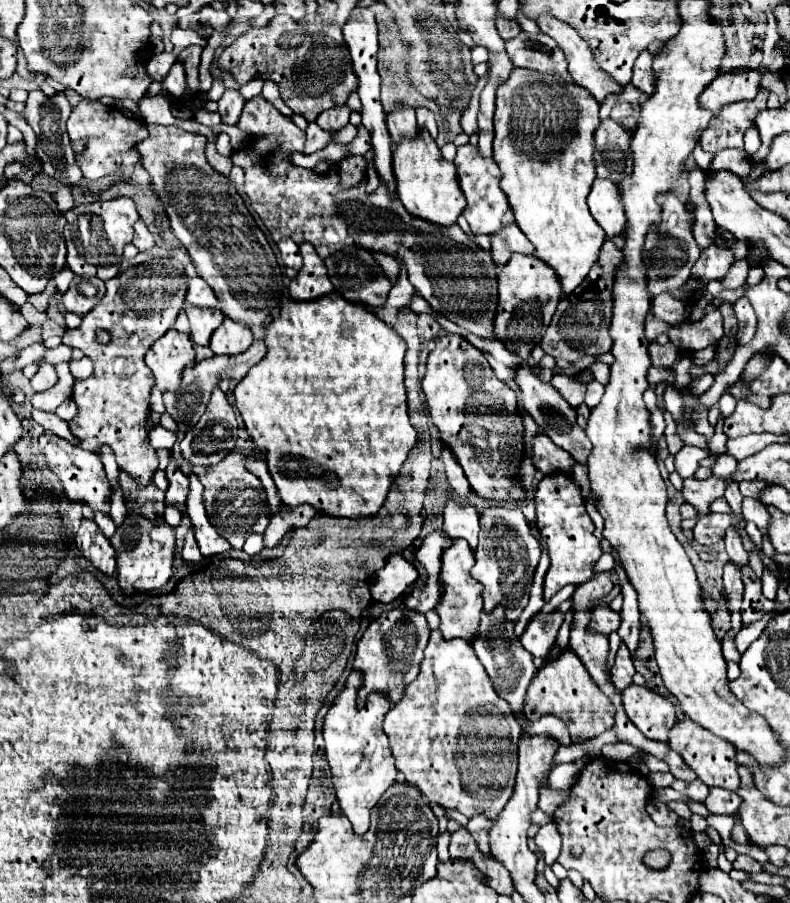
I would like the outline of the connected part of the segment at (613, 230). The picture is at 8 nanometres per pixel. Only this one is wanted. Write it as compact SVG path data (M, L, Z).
M596 178L588 194L588 206L594 220L604 228L608 238L614 238L624 232L626 218L624 206L620 202L620 192L610 180Z

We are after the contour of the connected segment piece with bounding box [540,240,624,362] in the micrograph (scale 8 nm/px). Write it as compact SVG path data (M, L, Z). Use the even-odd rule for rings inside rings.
M606 240L600 250L600 258L592 266L584 284L568 300L562 300L558 304L552 324L548 326L548 330L540 342L540 346L546 354L572 362L574 358L580 358L582 354L610 352L612 340L608 336L608 326L612 320L612 300L614 300L612 286L614 286L614 278L616 278L616 268L622 264L622 260L624 260L622 252L610 240ZM558 320L564 320L568 326L558 326Z

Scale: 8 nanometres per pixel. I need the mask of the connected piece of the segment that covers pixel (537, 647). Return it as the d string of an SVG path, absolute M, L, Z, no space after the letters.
M571 597L561 603L556 612L550 612L550 614L540 612L530 620L530 624L528 624L526 632L522 634L520 642L534 658L548 656L550 648L556 642L556 636L558 636L558 630L560 630L562 622L564 622L565 614L572 607L572 600Z

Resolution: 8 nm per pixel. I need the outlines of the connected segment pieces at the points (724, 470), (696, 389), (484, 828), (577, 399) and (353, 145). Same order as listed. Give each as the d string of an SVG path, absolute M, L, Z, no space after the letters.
M724 454L724 456L718 456L716 458L716 464L712 468L712 472L716 476L722 476L722 478L730 478L734 472L736 472L736 460L730 456L730 454Z
M706 374L706 376L702 376L700 380L694 380L694 382L690 384L692 394L694 394L694 396L704 394L704 392L706 392L706 390L712 386L712 380L714 380L714 376L712 376L712 374Z
M478 814L478 816L472 816L468 820L468 824L464 826L470 832L470 836L474 838L474 842L482 854L488 854L488 830L492 828L492 824L494 824L492 820L486 820L486 816Z
M556 374L552 378L552 386L562 394L562 398L572 408L578 408L580 404L584 404L586 386L580 386L580 382L572 382L572 376L560 376L560 374Z
M360 126L358 128L358 136L350 142L350 148L348 148L348 154L346 156L356 156L356 154L364 156L368 150L370 150L370 134L368 134L368 130L364 130Z

